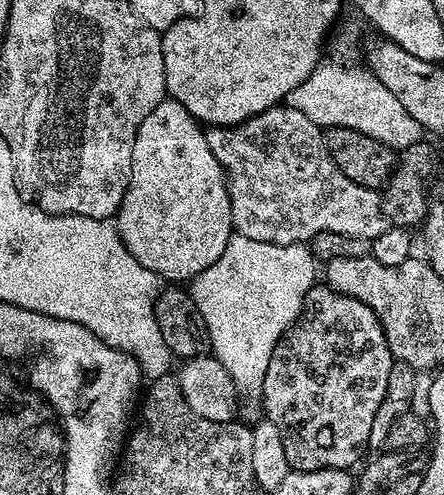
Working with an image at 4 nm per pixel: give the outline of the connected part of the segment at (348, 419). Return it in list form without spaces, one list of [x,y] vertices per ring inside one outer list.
[[[317,285],[306,293],[304,310],[284,332],[270,357],[262,392],[263,414],[278,427],[291,470],[355,468],[360,454],[368,447],[374,413],[378,413],[382,397],[386,397],[386,381],[390,381],[393,362],[386,333],[368,305],[362,305],[362,301],[346,297],[327,285]]]

